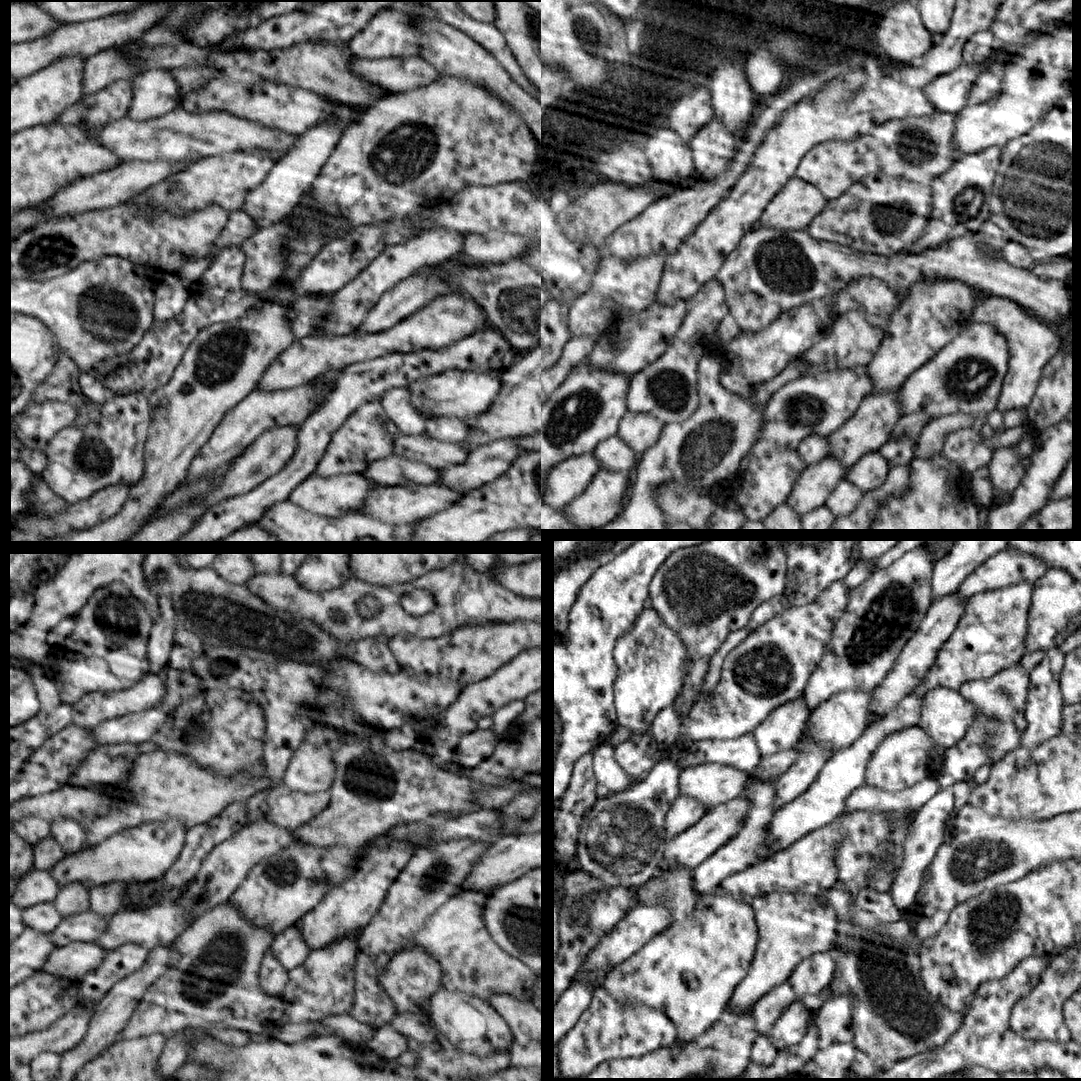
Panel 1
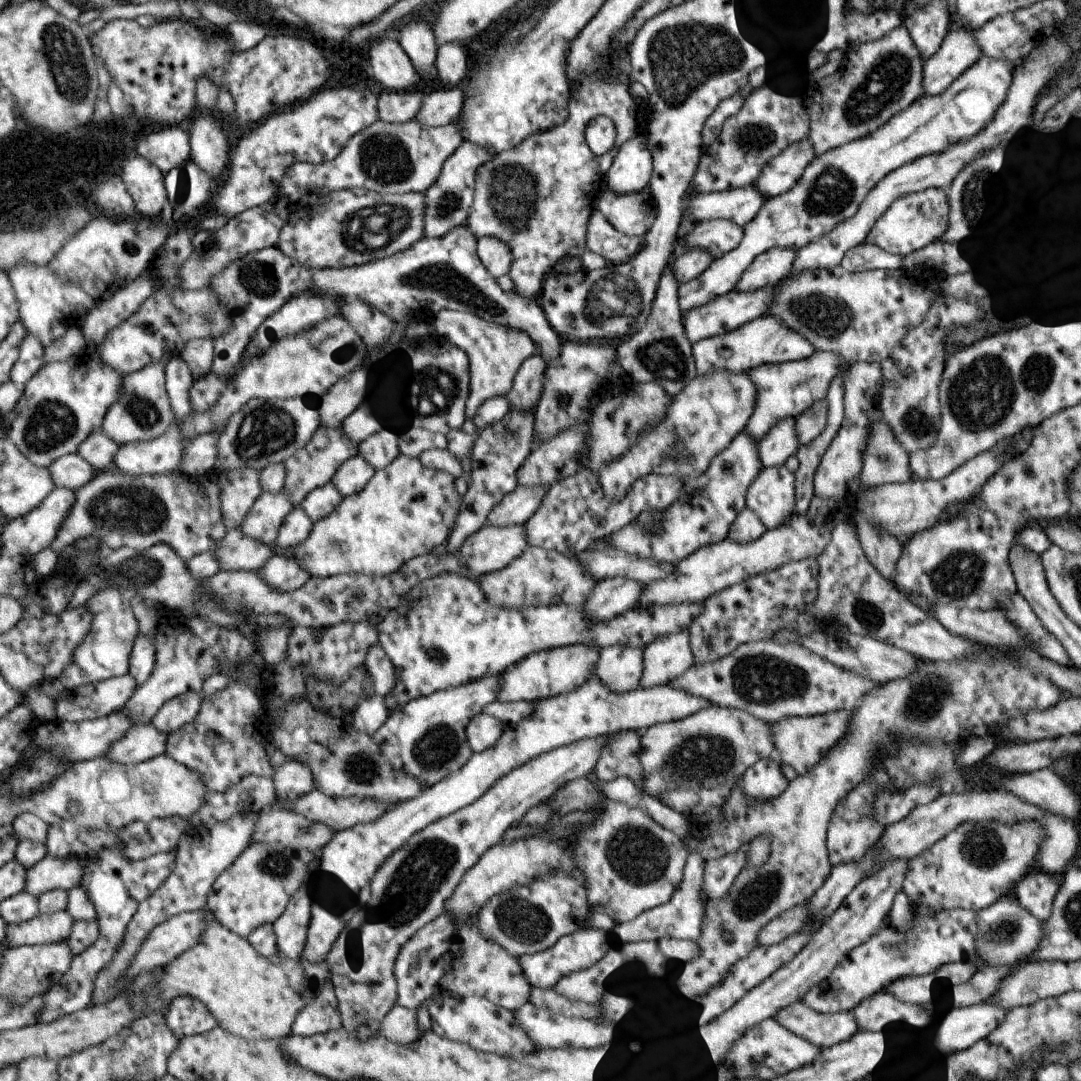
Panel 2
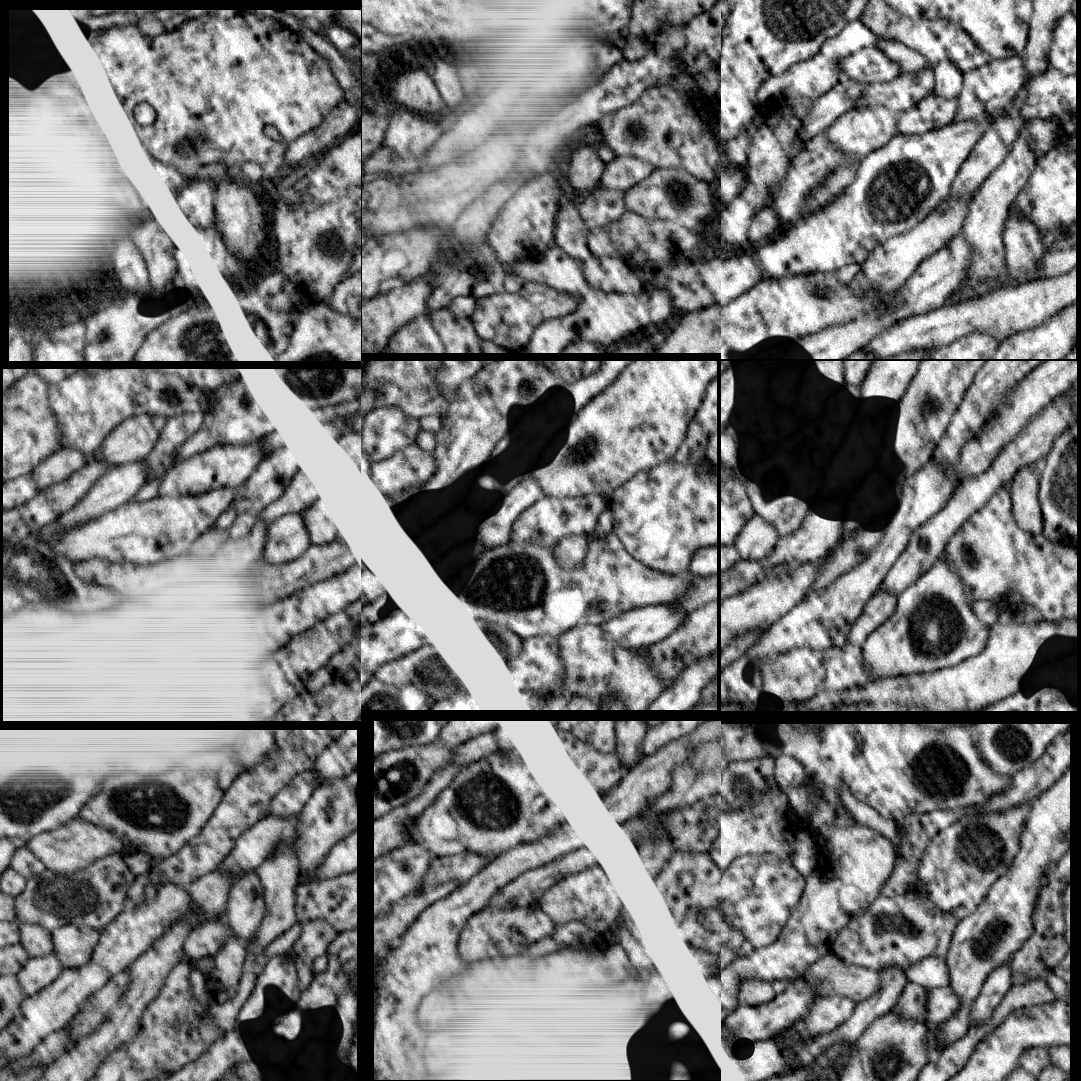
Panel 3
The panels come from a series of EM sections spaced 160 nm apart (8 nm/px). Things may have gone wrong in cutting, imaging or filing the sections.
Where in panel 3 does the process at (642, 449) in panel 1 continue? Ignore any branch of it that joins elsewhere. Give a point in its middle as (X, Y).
(64, 464)

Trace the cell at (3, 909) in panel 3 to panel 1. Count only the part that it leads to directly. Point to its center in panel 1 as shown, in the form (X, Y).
(147, 852)

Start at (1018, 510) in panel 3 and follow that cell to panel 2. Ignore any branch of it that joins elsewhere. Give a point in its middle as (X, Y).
(1026, 567)

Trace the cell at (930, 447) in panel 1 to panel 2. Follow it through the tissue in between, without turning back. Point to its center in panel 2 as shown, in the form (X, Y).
(411, 441)

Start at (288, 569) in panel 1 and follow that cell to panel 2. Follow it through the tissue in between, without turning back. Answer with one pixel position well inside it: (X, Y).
(295, 528)

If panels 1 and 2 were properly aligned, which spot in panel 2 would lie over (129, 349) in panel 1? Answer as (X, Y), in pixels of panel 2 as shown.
(659, 888)

